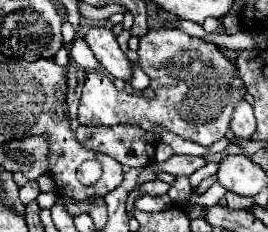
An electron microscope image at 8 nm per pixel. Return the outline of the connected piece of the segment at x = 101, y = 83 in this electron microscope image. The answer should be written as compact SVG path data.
M180 29L150 31L140 39L138 67L150 77L154 89L152 99L128 95L114 87L112 79L104 73L92 71L86 75L78 119L82 125L118 125L130 123L150 131L152 125L162 125L182 139L198 145L212 145L222 139L230 129L232 113L246 93L246 87L236 71L236 63L226 57L220 47L198 37L190 37Z

